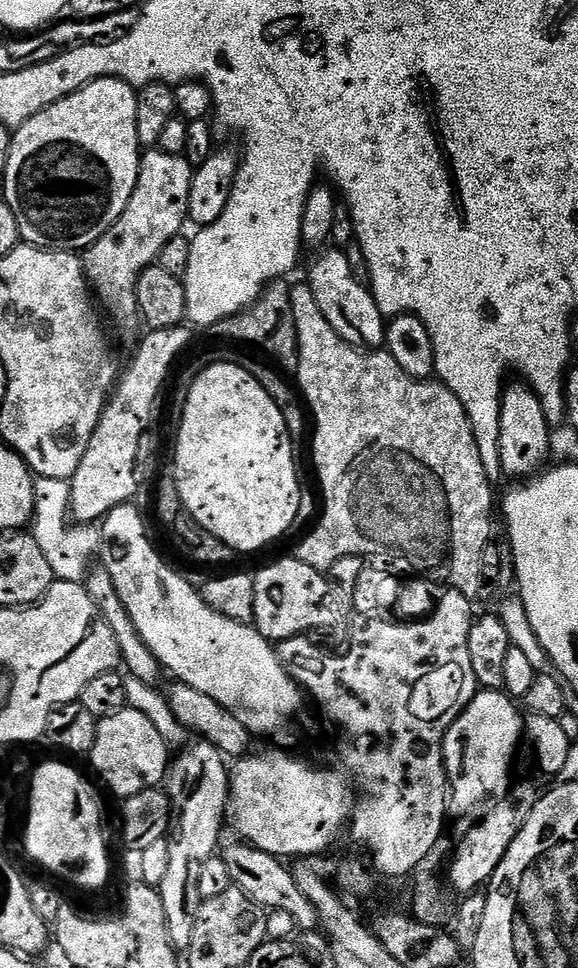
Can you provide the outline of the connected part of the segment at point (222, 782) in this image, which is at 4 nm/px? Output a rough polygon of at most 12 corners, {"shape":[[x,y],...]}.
{"shape":[[193,743],[166,788],[180,836],[160,883],[172,940],[192,943],[203,864],[230,816],[229,765]]}

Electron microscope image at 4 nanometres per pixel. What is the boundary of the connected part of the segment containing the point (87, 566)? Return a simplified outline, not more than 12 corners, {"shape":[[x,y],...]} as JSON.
{"shape":[[39,477],[30,535],[56,580],[83,581],[102,548],[70,519],[72,486]]}

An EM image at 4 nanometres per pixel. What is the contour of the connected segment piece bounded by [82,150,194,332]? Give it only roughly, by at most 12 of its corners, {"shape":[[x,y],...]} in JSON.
{"shape":[[145,151],[126,210],[83,249],[91,291],[124,332],[138,278],[188,220],[194,165]]}

